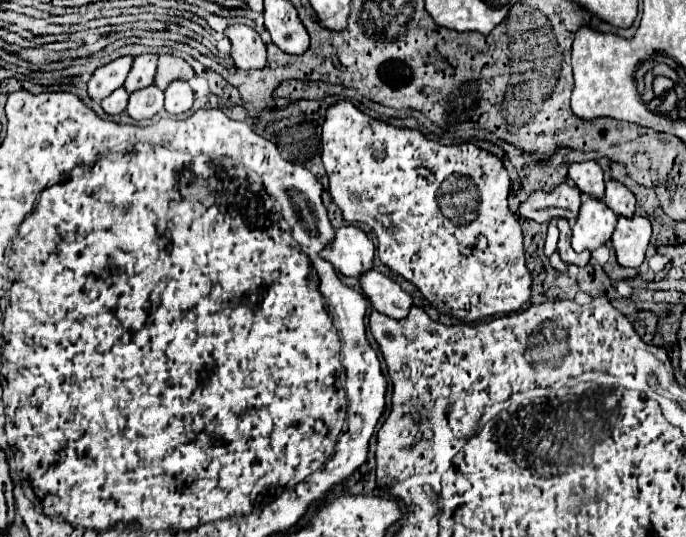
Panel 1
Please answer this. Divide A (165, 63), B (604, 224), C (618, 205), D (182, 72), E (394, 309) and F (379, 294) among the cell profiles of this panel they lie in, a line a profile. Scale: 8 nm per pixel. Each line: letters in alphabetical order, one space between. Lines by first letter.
A D
B
C
E F

